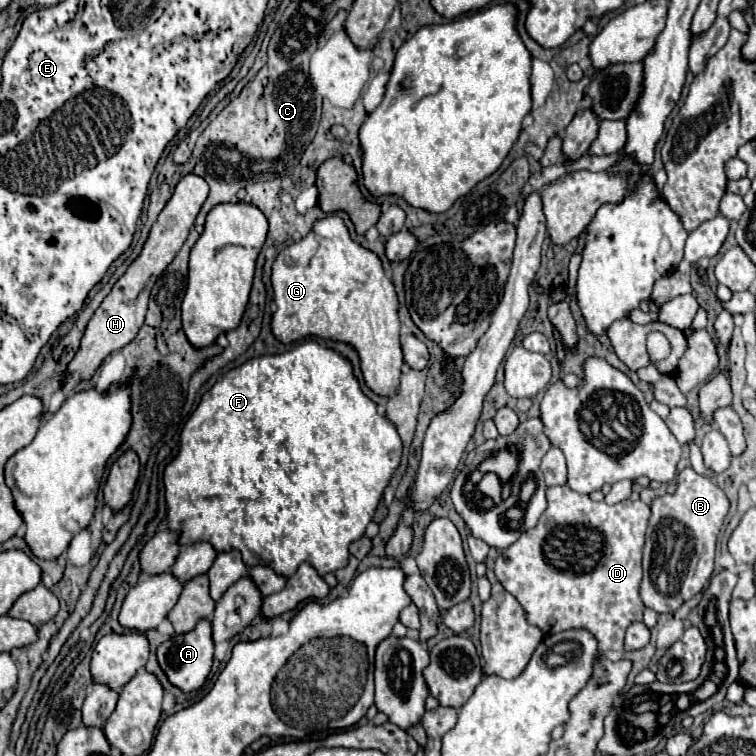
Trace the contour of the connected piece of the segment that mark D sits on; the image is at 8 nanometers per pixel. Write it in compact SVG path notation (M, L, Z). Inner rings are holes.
M552 486L546 490L546 498L548 498L548 508L544 510L544 514L540 516L538 524L532 530L526 530L510 548L506 548L498 558L496 558L496 578L498 582L522 604L524 612L526 612L526 620L534 626L538 626L544 634L558 634L562 630L578 630L578 628L586 628L600 646L600 652L608 652L608 650L624 650L624 632L632 622L640 622L642 620L642 610L644 604L638 596L638 588L640 588L640 580L642 580L642 546L644 546L644 532L646 532L646 522L650 518L650 508L636 500L636 502L618 502L614 506L608 506L606 502L592 502L586 494L574 492L568 486Z

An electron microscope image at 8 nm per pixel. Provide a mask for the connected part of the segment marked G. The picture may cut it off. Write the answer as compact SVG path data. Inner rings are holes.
M340 216L318 220L306 238L286 246L276 256L272 264L272 290L276 312L270 326L282 344L310 336L346 342L360 356L366 386L386 398L398 394L400 368L404 364L398 342L398 298L382 270L380 258L350 238Z

